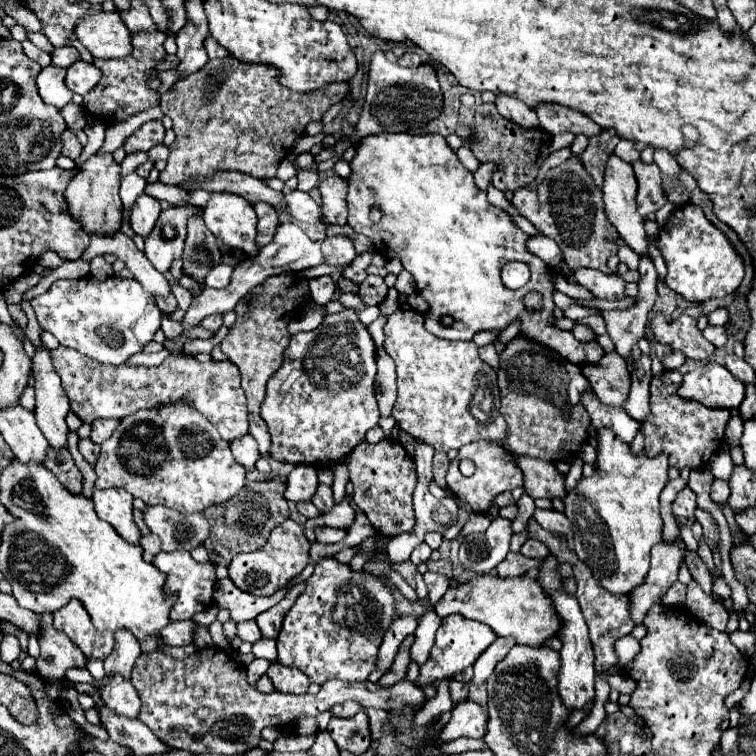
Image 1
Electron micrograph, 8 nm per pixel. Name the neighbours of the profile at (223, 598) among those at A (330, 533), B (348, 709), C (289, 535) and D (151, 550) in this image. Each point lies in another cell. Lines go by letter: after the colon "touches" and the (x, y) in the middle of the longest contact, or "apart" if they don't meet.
A: apart
B: apart
C: touches (252, 593)
D: apart

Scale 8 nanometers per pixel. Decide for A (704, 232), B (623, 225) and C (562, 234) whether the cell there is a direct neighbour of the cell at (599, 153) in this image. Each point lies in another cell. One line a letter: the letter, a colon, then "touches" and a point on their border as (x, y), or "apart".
A: apart
B: touches (604, 169)
C: touches (589, 173)

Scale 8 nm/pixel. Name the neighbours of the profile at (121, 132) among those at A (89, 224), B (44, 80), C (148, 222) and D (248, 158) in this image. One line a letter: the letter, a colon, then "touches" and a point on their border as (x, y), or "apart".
A: touches (105, 153)
B: apart
C: apart
D: touches (161, 109)

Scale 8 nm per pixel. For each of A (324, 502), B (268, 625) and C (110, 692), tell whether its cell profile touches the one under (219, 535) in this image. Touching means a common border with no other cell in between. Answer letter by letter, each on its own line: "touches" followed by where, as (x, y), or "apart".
A: apart
B: apart
C: apart

